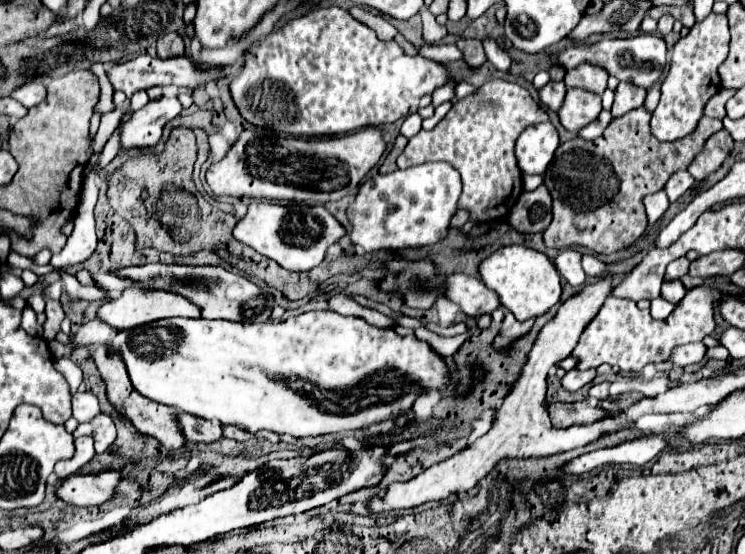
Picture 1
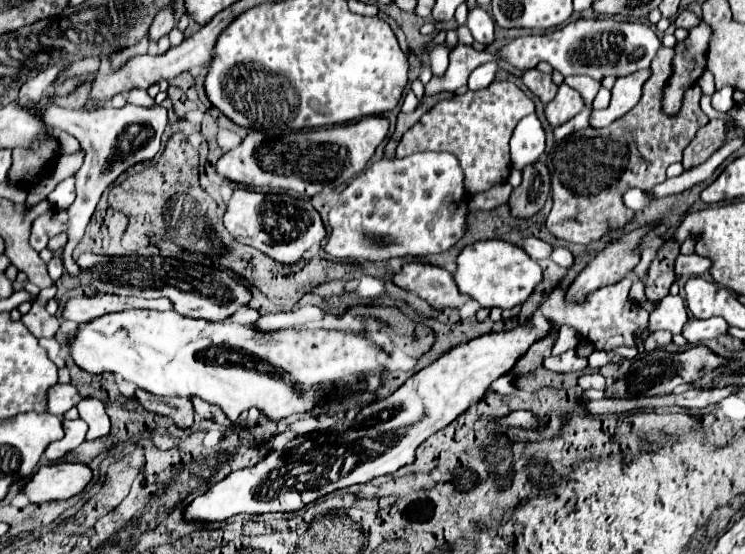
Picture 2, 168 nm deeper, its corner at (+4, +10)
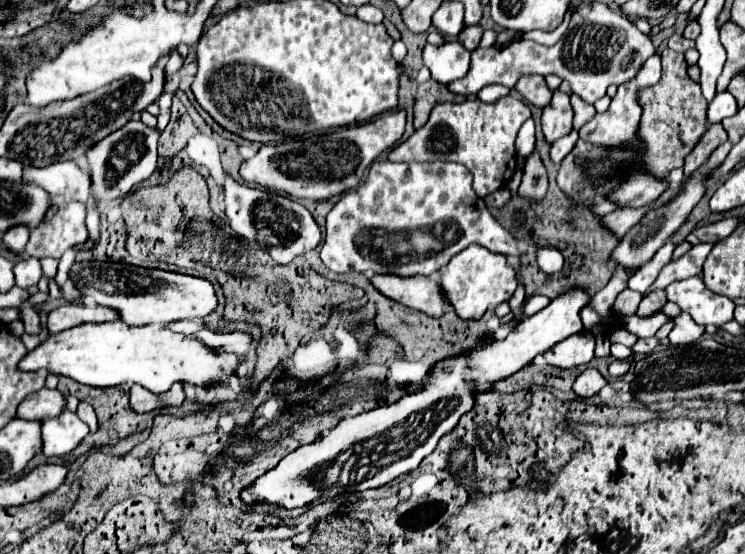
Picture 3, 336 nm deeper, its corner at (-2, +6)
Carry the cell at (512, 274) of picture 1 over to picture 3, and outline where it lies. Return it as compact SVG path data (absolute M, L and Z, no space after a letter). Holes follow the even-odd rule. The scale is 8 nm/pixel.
M469 245L463 253L457 253L443 269L439 285L443 289L443 299L455 309L455 313L465 321L477 321L487 309L495 309L499 303L507 301L517 289L517 273L507 263L505 255L491 253L479 245Z

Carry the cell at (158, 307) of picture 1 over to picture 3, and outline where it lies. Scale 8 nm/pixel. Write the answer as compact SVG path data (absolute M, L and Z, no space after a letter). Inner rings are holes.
M63 305L59 309L53 309L47 315L45 329L53 335L65 329L71 329L75 325L83 323L105 323L105 321L115 321L119 315L113 309L107 307L75 307L75 305Z

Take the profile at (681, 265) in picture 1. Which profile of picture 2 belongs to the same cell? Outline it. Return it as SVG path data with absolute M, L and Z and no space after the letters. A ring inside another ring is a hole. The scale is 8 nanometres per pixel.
M669 241L669 245L665 245L659 253L661 255L657 255L649 267L649 277L645 281L645 295L649 301L663 299L669 293L675 277L675 259L679 257L679 245L673 245Z

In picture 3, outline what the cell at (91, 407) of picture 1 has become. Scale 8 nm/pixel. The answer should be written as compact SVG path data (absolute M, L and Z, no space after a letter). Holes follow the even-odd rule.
M39 389L27 395L17 409L19 419L43 419L43 417L57 417L65 409L65 395L57 389Z

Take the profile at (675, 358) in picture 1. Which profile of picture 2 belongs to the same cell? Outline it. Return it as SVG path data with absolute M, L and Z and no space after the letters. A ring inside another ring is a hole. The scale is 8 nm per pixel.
M655 331L647 341L645 341L645 351L657 349L657 347L665 347L673 343L673 335L669 331Z

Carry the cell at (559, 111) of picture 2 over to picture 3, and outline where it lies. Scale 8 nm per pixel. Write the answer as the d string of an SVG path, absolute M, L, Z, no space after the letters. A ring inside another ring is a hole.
M553 91L553 99L547 107L543 107L541 115L541 129L545 141L551 145L559 137L565 137L571 131L571 121L573 121L573 111L569 105L569 95Z

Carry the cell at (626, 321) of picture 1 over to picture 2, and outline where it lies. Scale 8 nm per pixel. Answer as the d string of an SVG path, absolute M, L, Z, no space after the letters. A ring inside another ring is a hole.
M625 277L615 285L607 285L601 287L599 291L591 293L587 297L585 303L577 305L577 303L567 303L563 299L565 291L563 289L555 289L551 291L551 295L547 297L545 303L541 303L539 311L543 315L547 315L549 319L561 323L561 325L569 325L573 329L577 329L579 337L585 341L591 341L595 345L597 351L605 351L605 353L613 353L619 347L637 347L637 331L641 329L639 339L645 341L651 331L649 331L649 315L645 309L641 309L641 305L633 303L629 299L629 287L631 287L631 279Z

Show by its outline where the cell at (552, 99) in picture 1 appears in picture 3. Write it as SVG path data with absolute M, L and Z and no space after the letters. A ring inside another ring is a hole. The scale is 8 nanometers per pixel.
M527 75L527 77L521 77L515 85L515 89L535 107L545 107L549 105L551 101L551 91L545 83L545 79L541 75Z

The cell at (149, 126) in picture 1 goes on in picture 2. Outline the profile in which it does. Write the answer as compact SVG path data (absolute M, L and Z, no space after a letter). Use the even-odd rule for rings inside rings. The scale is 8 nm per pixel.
M17 101L21 105L27 105L27 109L33 109L37 117L41 117L41 123L53 129L65 129L69 135L77 137L81 147L85 149L85 163L83 167L75 173L77 179L77 199L73 205L67 209L69 215L69 241L63 247L63 267L69 273L69 261L73 261L71 253L73 247L79 245L79 241L85 235L87 223L95 211L95 205L105 191L107 185L111 185L125 169L129 169L135 163L149 161L157 155L159 151L159 139L167 127L167 109L163 105L153 105L153 107L139 107L139 105L123 105L121 109L115 107L101 107L95 111L71 111L55 105L37 105L33 101Z

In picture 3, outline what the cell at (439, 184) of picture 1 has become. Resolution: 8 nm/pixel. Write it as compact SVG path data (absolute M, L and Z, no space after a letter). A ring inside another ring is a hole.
M375 161L367 181L361 179L357 187L345 191L327 213L323 239L321 261L335 273L431 275L471 243L519 257L515 237L493 219L485 201L471 189L467 167L447 161Z

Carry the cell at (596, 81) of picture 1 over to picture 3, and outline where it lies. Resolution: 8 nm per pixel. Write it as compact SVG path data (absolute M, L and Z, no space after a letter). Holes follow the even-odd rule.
M571 95L571 107L573 107L573 129L581 129L595 115L595 107L587 105L585 101L579 101L577 95Z

